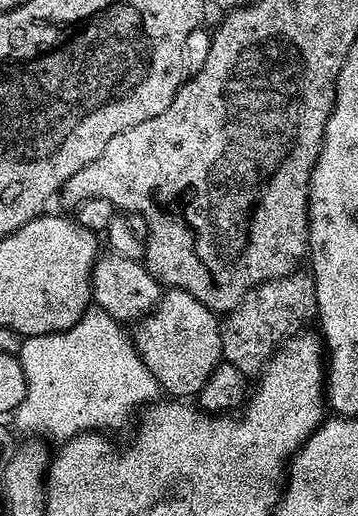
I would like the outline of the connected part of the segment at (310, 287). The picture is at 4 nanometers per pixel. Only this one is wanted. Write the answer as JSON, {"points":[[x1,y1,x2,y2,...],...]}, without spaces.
{"points":[[296,268,283,278,273,278,264,282,248,292,247,297,235,307,228,310,222,319,219,331,223,345,222,361,233,364,245,376,255,376,262,371,271,359,272,354,287,341,288,338,300,333,307,321,318,315,317,292,315,291,315,278,306,269]]}

